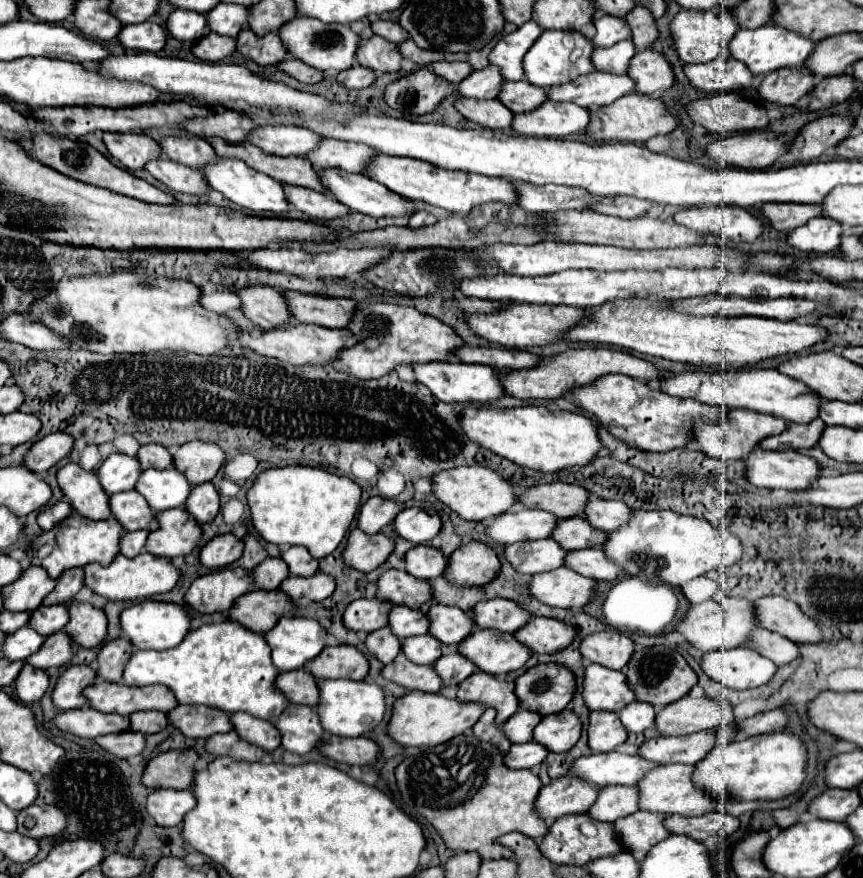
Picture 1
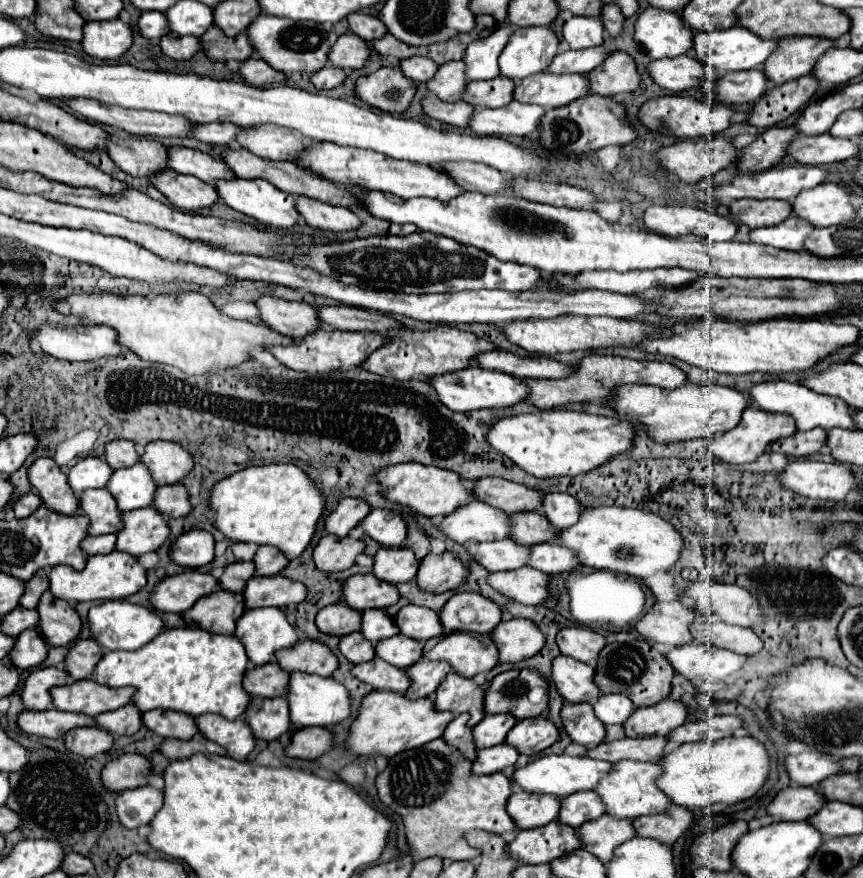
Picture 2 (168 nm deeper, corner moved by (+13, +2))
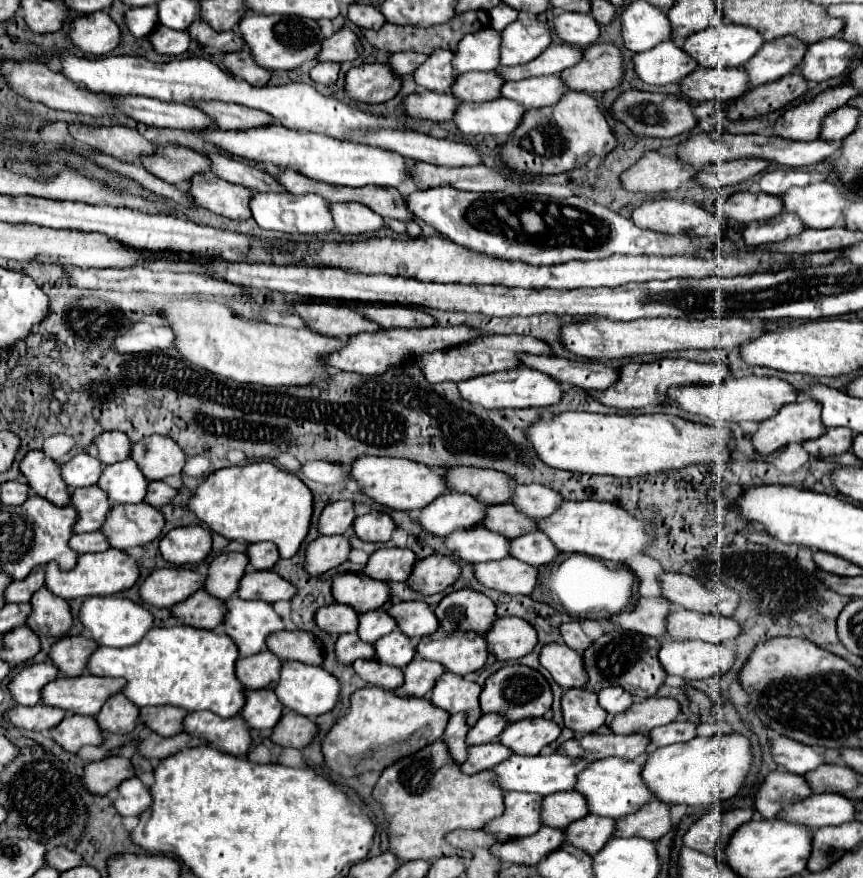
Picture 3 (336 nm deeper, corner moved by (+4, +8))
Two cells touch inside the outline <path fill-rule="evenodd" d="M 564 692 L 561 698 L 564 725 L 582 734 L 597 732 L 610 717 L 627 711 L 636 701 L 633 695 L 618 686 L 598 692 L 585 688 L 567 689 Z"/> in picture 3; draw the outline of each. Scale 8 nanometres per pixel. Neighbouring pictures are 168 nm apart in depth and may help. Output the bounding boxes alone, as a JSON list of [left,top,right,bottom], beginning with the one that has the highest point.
[[596,686,634,718],[561,688,609,734]]

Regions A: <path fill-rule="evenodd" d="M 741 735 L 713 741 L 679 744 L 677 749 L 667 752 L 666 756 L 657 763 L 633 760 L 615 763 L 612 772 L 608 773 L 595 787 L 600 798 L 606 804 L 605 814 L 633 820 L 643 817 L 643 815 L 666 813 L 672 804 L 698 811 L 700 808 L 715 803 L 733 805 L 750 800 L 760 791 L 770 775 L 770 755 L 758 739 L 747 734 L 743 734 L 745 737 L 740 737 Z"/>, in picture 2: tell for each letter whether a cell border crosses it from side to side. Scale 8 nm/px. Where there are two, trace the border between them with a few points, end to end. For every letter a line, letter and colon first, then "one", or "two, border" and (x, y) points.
A: two, border (659, 762), (661, 773), (657, 780), (657, 785), (673, 803)

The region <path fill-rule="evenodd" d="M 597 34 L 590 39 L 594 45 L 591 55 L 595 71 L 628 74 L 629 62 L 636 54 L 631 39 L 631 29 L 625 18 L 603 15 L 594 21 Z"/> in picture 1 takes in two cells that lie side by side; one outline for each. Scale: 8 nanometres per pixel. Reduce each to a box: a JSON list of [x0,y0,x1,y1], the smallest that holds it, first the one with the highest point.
[[590,15,631,48],[591,40,635,75]]

